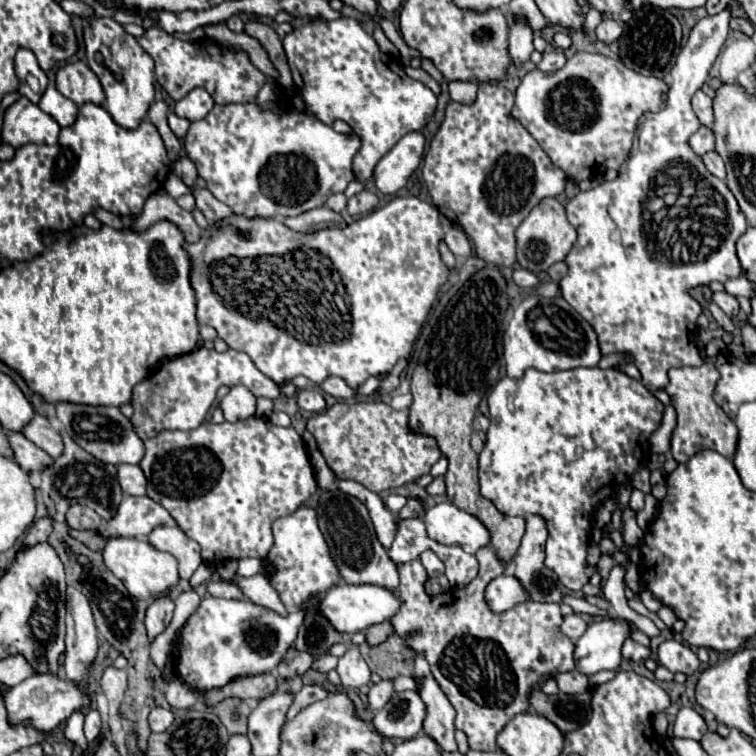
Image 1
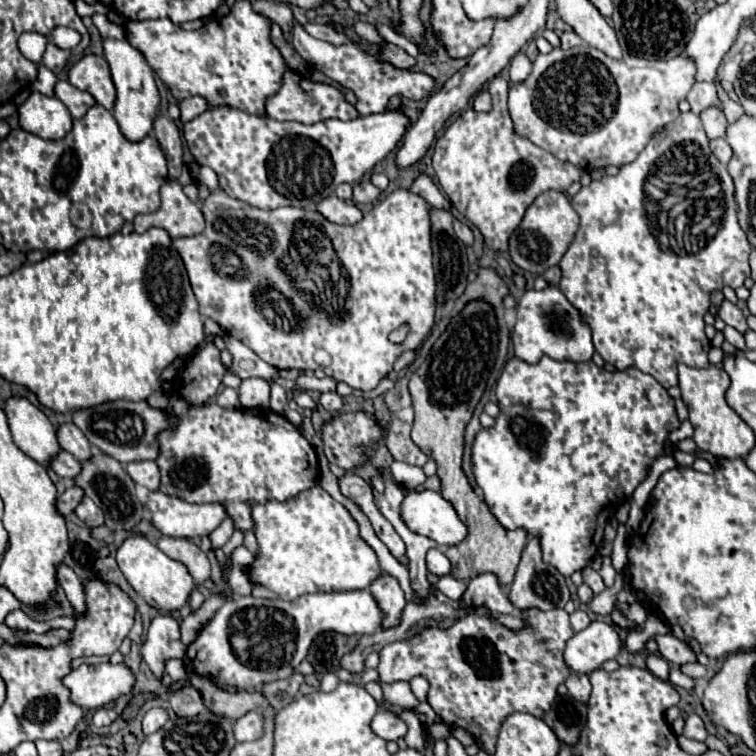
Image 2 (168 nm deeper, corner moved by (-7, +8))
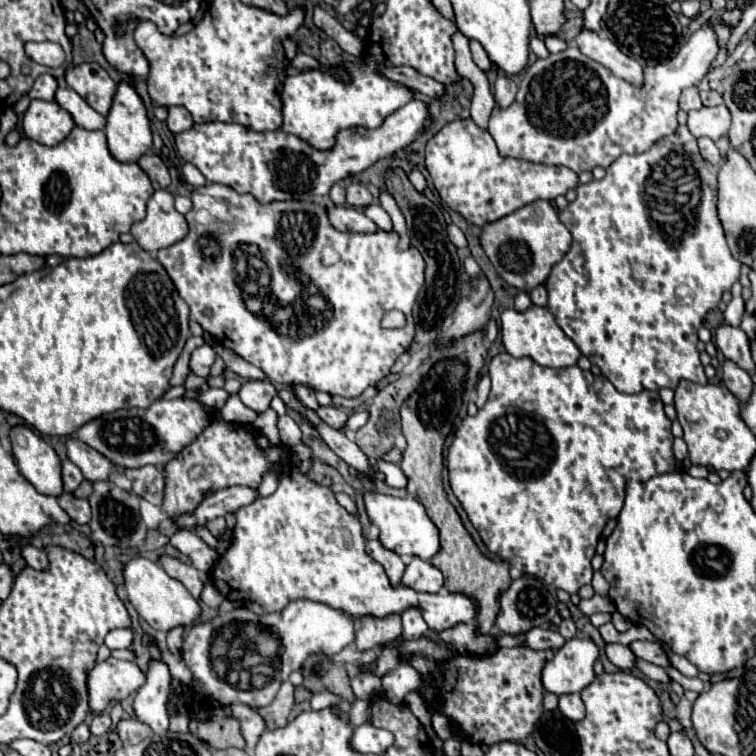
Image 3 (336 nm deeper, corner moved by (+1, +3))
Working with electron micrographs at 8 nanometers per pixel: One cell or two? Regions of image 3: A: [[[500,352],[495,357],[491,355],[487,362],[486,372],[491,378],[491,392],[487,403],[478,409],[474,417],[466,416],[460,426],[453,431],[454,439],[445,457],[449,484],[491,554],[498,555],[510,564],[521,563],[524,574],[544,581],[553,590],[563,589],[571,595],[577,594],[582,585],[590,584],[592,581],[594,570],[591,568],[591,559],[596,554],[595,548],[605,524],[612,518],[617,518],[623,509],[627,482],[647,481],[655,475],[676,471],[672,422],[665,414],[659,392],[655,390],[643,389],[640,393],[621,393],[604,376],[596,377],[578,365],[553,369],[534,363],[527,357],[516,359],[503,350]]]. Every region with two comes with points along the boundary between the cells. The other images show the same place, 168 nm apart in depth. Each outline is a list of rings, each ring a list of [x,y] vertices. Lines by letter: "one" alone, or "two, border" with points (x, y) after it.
A: one

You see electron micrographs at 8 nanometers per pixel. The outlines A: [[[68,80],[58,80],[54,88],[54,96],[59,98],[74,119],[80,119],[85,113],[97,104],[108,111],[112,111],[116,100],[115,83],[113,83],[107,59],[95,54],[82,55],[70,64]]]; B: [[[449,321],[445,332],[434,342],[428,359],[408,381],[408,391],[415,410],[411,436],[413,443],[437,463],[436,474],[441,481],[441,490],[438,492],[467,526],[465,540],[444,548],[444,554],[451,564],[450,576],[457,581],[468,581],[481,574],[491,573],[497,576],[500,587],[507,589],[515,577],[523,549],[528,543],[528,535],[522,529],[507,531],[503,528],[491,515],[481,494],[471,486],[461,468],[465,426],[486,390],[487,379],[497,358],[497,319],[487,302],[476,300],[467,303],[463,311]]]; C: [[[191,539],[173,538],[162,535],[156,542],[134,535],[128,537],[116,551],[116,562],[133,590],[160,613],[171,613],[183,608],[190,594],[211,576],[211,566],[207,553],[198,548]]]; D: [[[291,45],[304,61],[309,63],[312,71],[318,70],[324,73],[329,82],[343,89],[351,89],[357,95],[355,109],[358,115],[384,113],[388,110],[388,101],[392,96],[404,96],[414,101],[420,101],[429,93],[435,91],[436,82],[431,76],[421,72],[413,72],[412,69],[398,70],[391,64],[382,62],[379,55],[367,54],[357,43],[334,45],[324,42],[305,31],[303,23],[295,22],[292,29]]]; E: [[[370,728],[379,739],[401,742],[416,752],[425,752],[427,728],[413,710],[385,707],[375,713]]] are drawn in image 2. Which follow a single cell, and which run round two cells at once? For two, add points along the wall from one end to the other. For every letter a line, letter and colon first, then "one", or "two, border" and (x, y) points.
A: two, border (67, 81), (87, 91), (97, 103)
B: one
C: two, border (155, 542), (164, 553), (172, 559), (179, 561), (186, 568), (196, 586)
D: one
E: two, border (396, 710), (396, 715), (406, 725), (406, 732), (402, 740)

